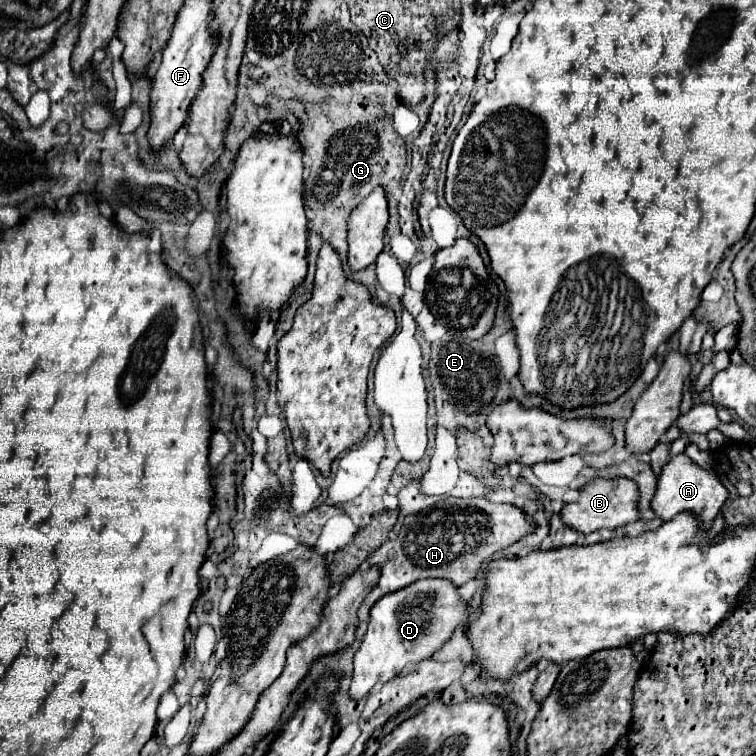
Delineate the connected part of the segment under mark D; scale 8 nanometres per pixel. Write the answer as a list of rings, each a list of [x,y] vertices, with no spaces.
[[[427,578],[405,590],[397,590],[397,594],[387,594],[371,610],[367,634],[355,654],[349,696],[361,700],[377,682],[385,684],[399,676],[407,664],[431,658],[453,636],[453,630],[467,624],[467,620],[469,606],[461,602],[457,588],[449,580]]]

